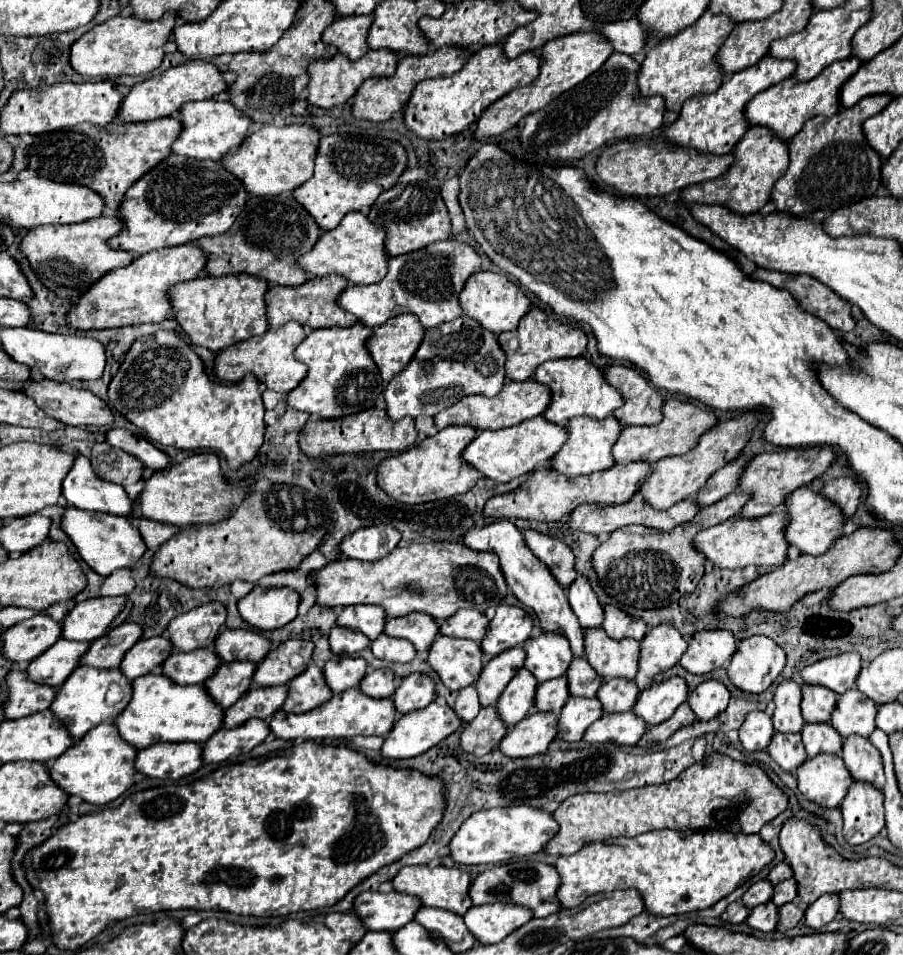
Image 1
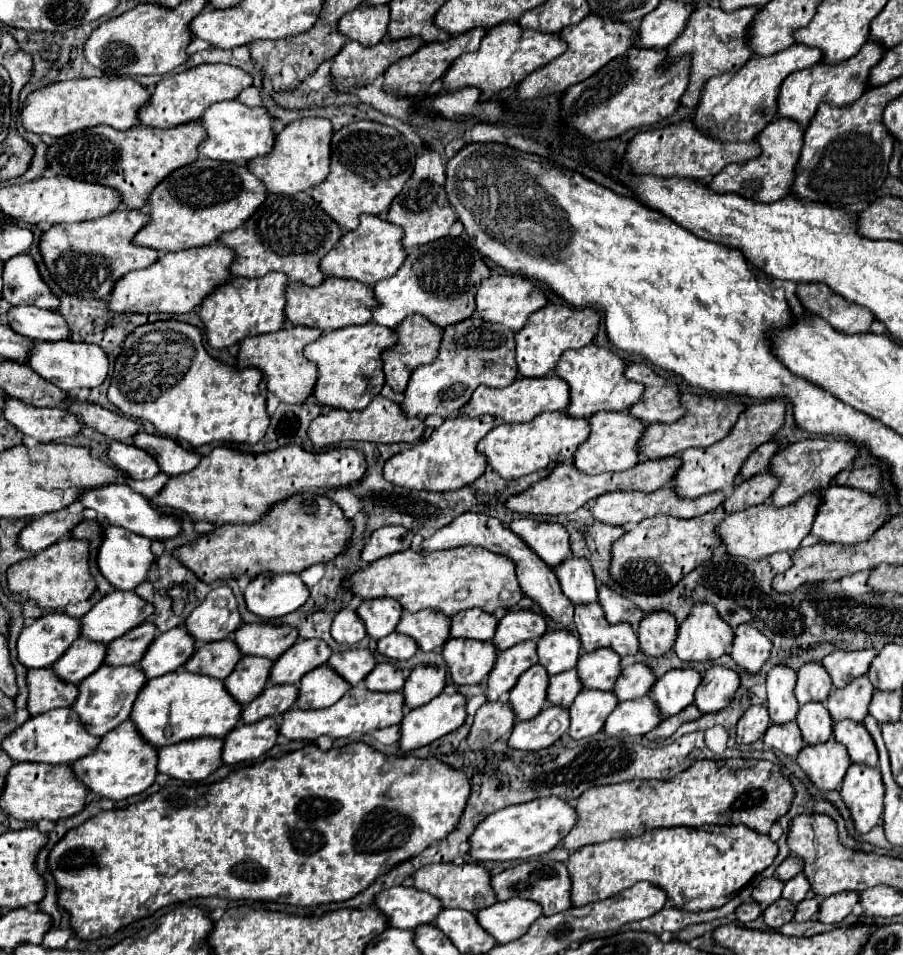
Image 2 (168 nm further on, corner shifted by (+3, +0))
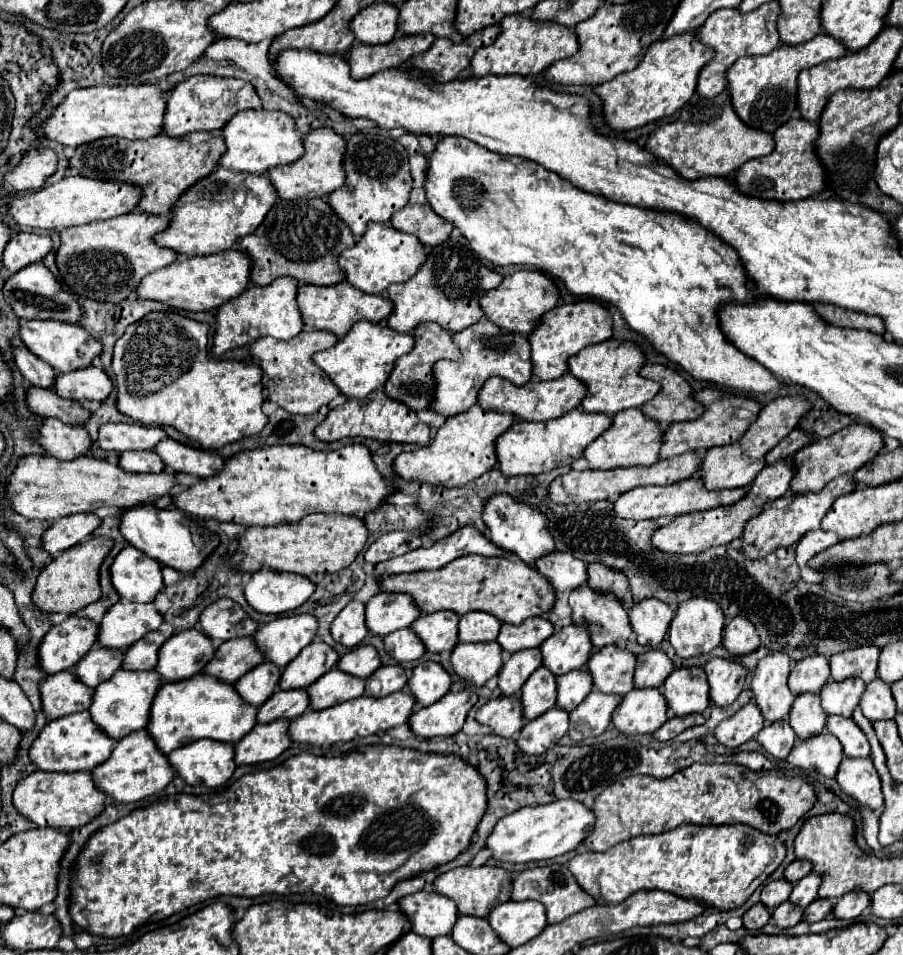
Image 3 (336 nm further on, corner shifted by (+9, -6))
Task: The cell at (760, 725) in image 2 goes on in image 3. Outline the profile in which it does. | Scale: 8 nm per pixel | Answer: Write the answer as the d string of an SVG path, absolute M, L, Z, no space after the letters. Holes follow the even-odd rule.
M744 705L732 717L724 719L716 729L714 737L726 747L740 747L742 743L754 739L764 727L764 717L756 705Z

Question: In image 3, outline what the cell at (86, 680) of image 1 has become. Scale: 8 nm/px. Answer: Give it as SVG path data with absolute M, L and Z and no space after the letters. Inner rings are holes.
M120 669L110 677L110 681L96 687L90 713L94 723L114 739L122 739L138 729L144 729L150 721L150 707L156 691L162 687L162 677L158 671L126 671Z

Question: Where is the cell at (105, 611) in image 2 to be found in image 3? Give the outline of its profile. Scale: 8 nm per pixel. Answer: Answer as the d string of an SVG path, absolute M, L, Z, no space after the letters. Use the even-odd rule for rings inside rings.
M120 601L114 607L110 607L108 613L104 615L104 619L100 623L98 643L104 645L104 647L110 647L110 649L128 649L132 643L142 639L146 633L158 631L162 621L164 621L164 617L156 611L154 603L128 603L128 601Z

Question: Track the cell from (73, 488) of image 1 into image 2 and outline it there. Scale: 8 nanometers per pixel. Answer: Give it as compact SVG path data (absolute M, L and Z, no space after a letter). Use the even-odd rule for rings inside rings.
M110 483L110 485L104 485L104 487L84 489L80 493L78 501L86 509L96 511L98 517L102 517L102 523L124 527L124 529L128 529L132 533L138 533L142 537L148 537L148 539L168 539L168 537L174 537L180 531L180 523L172 515L164 515L158 509L154 509L148 503L146 497L132 491L126 483Z

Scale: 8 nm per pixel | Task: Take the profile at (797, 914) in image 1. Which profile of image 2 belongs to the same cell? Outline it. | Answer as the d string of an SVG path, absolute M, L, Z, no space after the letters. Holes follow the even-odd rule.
M804 899L798 907L796 907L796 915L794 921L810 921L818 911L818 901L816 899Z

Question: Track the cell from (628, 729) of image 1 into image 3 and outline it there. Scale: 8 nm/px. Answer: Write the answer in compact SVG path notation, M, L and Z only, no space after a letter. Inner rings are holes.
M636 689L614 711L612 723L624 735L654 733L668 719L668 701L660 689Z

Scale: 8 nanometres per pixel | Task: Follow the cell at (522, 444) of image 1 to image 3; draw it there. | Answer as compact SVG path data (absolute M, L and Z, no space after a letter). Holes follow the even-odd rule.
M572 409L570 413L562 415L560 419L544 421L544 423L530 423L518 421L510 427L496 443L496 455L500 461L500 469L506 477L512 475L538 475L560 467L572 465L572 461L580 459L586 445L592 443L598 435L602 435L612 425L610 415L602 413L586 413L584 409Z

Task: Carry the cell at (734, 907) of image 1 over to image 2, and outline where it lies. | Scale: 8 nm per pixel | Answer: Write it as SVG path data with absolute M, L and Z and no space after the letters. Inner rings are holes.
M746 901L746 903L742 903L738 909L736 909L736 919L740 921L740 923L750 923L750 921L754 921L756 917L760 917L762 915L762 909L754 903L754 901Z

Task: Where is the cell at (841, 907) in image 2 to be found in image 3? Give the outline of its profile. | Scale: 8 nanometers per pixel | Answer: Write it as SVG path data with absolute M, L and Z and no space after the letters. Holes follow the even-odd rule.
M850 891L834 905L834 917L838 919L856 919L870 905L870 895L866 891Z

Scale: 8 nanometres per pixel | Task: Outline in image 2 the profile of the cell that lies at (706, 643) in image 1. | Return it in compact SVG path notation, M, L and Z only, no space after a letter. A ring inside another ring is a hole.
M704 605L694 607L692 615L680 625L674 651L682 661L714 661L726 653L732 641L732 627L728 627L712 607Z

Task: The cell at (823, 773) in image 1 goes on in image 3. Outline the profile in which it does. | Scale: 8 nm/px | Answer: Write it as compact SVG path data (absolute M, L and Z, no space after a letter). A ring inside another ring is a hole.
M824 729L824 733L798 741L786 761L804 771L816 769L826 777L834 777L842 761L842 747L838 745L838 739L828 729Z

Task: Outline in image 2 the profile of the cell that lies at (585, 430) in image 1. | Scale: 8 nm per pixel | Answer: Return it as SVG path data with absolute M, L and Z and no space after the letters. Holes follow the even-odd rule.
M604 411L596 413L588 419L590 423L590 435L588 439L578 447L574 455L574 467L586 475L598 475L606 471L624 471L630 469L632 463L638 461L636 443L640 439L640 433L644 431L642 421L636 421L628 413L616 413L616 411Z

